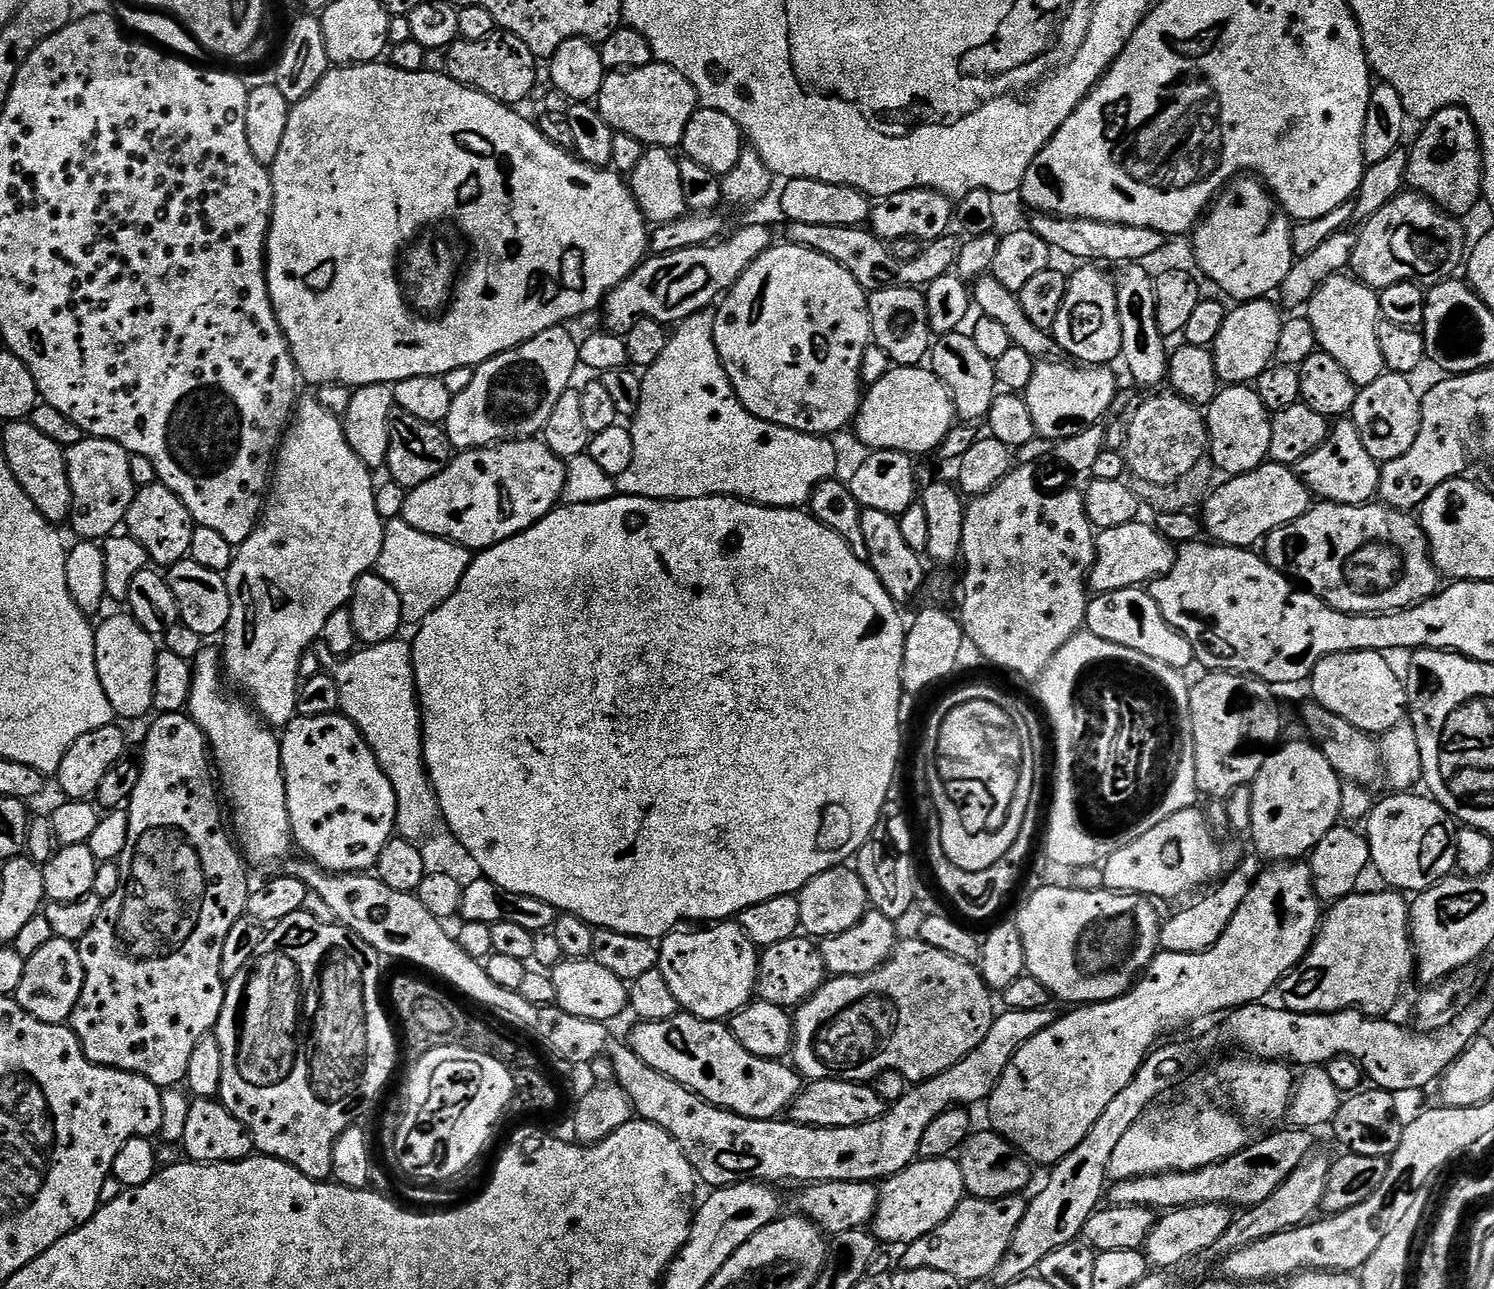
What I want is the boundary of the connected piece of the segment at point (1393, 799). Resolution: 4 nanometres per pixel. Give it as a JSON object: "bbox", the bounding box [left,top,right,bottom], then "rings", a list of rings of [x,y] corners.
{"bbox":[1366,790,1458,894],"rings":[[[1404,790],[1399,794],[1392,794],[1396,796],[1388,796],[1385,800],[1377,799],[1372,805],[1372,811],[1368,813],[1366,817],[1366,825],[1368,824],[1368,832],[1366,831],[1366,839],[1369,844],[1369,854],[1371,856],[1371,864],[1378,868],[1382,878],[1385,879],[1387,887],[1389,889],[1395,890],[1401,894],[1419,894],[1421,892],[1427,891],[1428,888],[1434,887],[1441,880],[1448,878],[1453,875],[1454,869],[1456,867],[1456,835],[1458,831],[1457,821],[1452,819],[1452,815],[1447,812],[1447,810],[1437,802],[1437,800],[1429,798],[1427,795],[1421,794],[1421,796],[1412,796],[1411,791]]]}

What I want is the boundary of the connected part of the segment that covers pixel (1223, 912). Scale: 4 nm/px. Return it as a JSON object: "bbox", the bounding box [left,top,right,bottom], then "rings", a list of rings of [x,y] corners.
{"bbox":[1160,854,1262,953],"rings":[[[1254,854],[1241,857],[1238,864],[1217,885],[1214,892],[1198,901],[1196,904],[1176,913],[1160,927],[1160,948],[1170,953],[1202,953],[1213,948],[1221,937],[1223,927],[1228,925],[1230,919],[1237,912],[1238,907],[1245,901],[1262,871],[1259,857]]]}

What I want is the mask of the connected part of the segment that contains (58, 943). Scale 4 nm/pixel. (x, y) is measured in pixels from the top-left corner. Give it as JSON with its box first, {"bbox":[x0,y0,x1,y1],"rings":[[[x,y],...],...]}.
{"bbox":[14,939,84,1024],"rings":[[[52,939],[38,950],[28,960],[24,961],[26,974],[22,974],[22,983],[14,997],[16,1003],[22,1006],[34,1018],[47,1024],[63,1024],[71,1021],[75,1004],[82,994],[84,974],[82,960],[79,957],[77,945],[71,940]]]}

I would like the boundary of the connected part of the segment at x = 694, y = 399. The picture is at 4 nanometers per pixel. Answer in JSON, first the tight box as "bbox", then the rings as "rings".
{"bbox":[615,310,836,508],"rings":[[[705,310],[694,314],[690,318],[681,320],[675,325],[674,331],[668,337],[666,350],[662,350],[662,358],[654,362],[642,376],[642,402],[636,415],[631,417],[630,431],[634,438],[634,462],[630,462],[630,467],[626,474],[615,477],[616,491],[621,496],[641,496],[651,500],[685,500],[686,498],[702,498],[703,496],[738,496],[741,500],[751,500],[754,504],[763,504],[766,508],[800,508],[807,505],[812,499],[812,491],[824,480],[833,479],[836,472],[836,448],[832,445],[831,439],[823,436],[811,436],[802,434],[798,430],[783,428],[777,424],[766,422],[750,410],[742,406],[730,378],[720,361],[720,355],[714,342],[714,322],[716,321],[715,311]]]}

